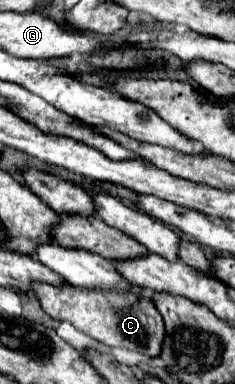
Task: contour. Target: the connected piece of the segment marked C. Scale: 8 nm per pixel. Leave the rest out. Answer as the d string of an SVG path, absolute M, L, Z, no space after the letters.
M36 285L36 297L40 299L42 309L58 321L72 323L78 331L90 335L92 339L108 347L124 347L138 351L146 357L158 357L162 353L162 339L166 337L164 321L154 305L148 301L136 301L136 297L124 297L122 293L100 293L88 289L56 289L50 285Z

